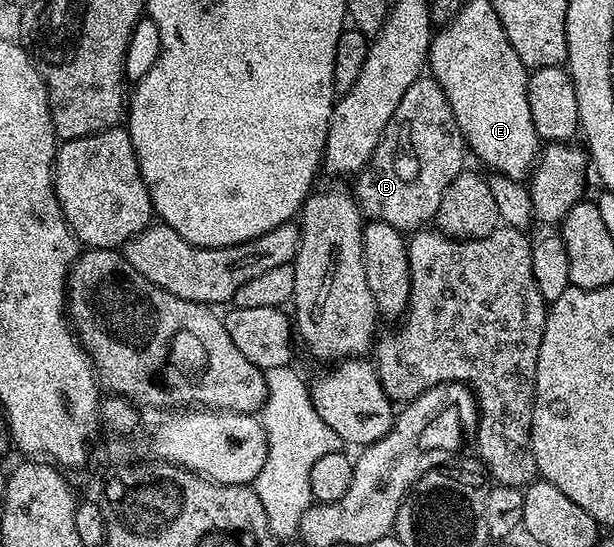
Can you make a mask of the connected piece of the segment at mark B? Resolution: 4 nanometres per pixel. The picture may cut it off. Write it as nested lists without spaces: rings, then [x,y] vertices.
[[[421,75],[417,81],[410,83],[409,89],[406,90],[406,95],[402,95],[402,103],[398,103],[398,111],[394,111],[390,123],[386,123],[386,131],[380,137],[380,142],[374,151],[374,155],[355,178],[355,181],[357,180],[356,187],[354,186],[355,199],[360,209],[363,210],[369,218],[390,223],[390,227],[401,231],[419,230],[421,227],[427,226],[429,222],[435,218],[436,212],[438,211],[438,203],[442,203],[442,195],[446,195],[446,187],[450,187],[450,183],[454,183],[456,176],[465,168],[464,153],[466,157],[464,136],[460,134],[460,128],[454,119],[454,115],[450,111],[450,103],[446,99],[442,87],[436,82],[435,77],[431,75]]]

